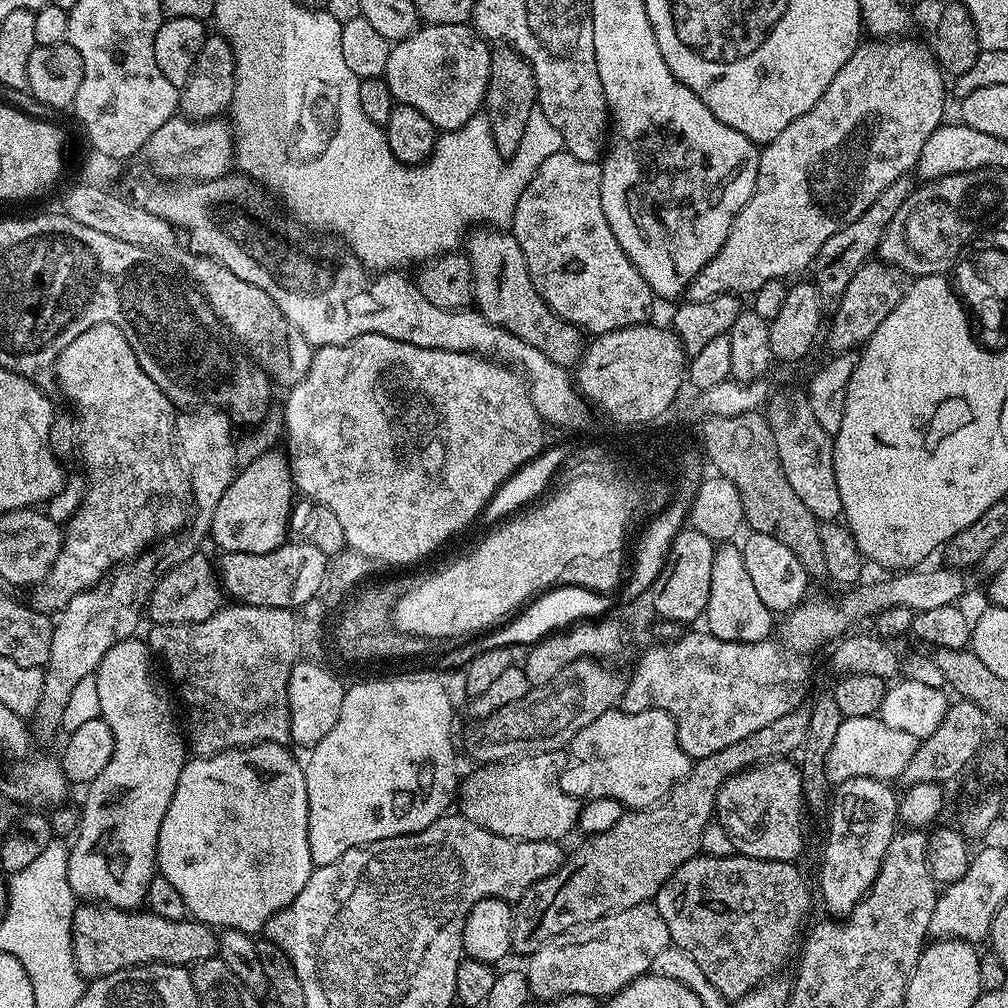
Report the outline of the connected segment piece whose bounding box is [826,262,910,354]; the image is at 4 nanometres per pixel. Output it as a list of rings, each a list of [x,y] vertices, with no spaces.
[[[869,262],[863,264],[850,278],[850,286],[846,286],[846,294],[842,294],[840,303],[836,305],[831,313],[832,325],[827,325],[826,336],[828,332],[828,344],[832,347],[831,351],[836,354],[844,354],[849,350],[859,349],[867,344],[868,339],[882,326],[886,319],[886,314],[902,302],[902,298],[908,293],[910,277],[907,272],[894,264],[885,264],[883,262]]]

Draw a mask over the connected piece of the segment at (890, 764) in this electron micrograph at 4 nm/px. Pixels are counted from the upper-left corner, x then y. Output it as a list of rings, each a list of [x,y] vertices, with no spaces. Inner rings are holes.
[[[879,715],[845,718],[838,726],[838,734],[830,746],[830,754],[824,763],[824,775],[833,785],[863,776],[895,781],[914,758],[917,743],[918,737],[914,734],[906,734],[906,730],[894,730],[894,726],[886,726]]]

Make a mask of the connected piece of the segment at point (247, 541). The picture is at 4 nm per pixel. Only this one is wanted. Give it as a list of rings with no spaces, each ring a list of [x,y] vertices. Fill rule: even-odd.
[[[268,451],[254,458],[254,462],[243,465],[230,482],[226,494],[222,494],[222,502],[218,502],[214,510],[210,529],[217,549],[262,554],[285,543],[287,536],[284,535],[290,532],[294,485],[287,455],[278,451]]]

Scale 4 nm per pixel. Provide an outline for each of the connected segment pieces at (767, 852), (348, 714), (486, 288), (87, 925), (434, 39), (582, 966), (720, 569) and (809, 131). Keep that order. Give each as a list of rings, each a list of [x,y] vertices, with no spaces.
[[[788,758],[779,760],[766,760],[745,768],[742,772],[735,772],[718,790],[716,799],[715,819],[730,834],[736,852],[742,856],[758,858],[759,860],[786,860],[799,861],[800,851],[804,848],[804,808],[806,797],[804,795],[804,776],[799,767]]]
[[[408,672],[405,676],[388,676],[385,680],[364,680],[347,689],[342,698],[342,710],[334,730],[322,738],[307,753],[308,764],[303,765],[306,778],[306,798],[308,799],[308,837],[310,838],[310,858],[315,867],[321,868],[330,862],[338,862],[346,850],[357,848],[359,844],[369,844],[371,840],[405,836],[411,832],[426,830],[435,820],[440,819],[453,807],[458,796],[458,775],[456,776],[456,748],[452,745],[452,711],[454,705],[447,697],[444,681],[439,675],[427,676],[424,672]]]
[[[476,230],[466,240],[466,255],[472,264],[475,311],[485,316],[494,326],[521,336],[530,342],[530,346],[534,346],[534,350],[542,350],[550,362],[571,369],[579,364],[580,357],[584,355],[585,333],[575,324],[567,324],[550,310],[550,306],[530,282],[530,270],[526,270],[526,258],[522,258],[522,246],[518,246],[512,235],[499,236],[496,232],[499,231]]]
[[[95,902],[81,903],[72,919],[74,962],[88,982],[143,964],[191,966],[213,959],[217,952],[217,933],[201,920],[167,920],[147,910],[109,908],[107,904]]]
[[[424,24],[406,39],[397,41],[391,50],[390,59],[384,71],[384,78],[390,86],[393,99],[413,106],[439,131],[458,129],[483,107],[485,90],[489,84],[490,56],[489,43],[465,24]]]
[[[655,903],[630,906],[553,936],[546,946],[527,957],[528,991],[537,1001],[556,1000],[570,994],[614,996],[638,977],[651,973],[654,957],[668,947],[666,922],[662,922]]]
[[[721,543],[714,554],[714,571],[710,573],[707,620],[707,631],[713,636],[723,640],[737,640],[740,644],[753,644],[759,640],[769,639],[773,635],[774,614],[764,605],[762,598],[758,598],[750,573],[746,571],[743,547],[735,543]]]
[[[868,38],[857,44],[854,54],[850,54],[846,66],[842,66],[842,70],[838,70],[838,74],[834,74],[830,86],[826,86],[822,98],[818,98],[818,102],[814,102],[814,106],[810,106],[810,110],[806,110],[806,114],[802,114],[802,118],[794,118],[794,122],[790,122],[790,126],[786,126],[786,130],[782,130],[782,134],[778,134],[778,138],[774,138],[769,144],[760,148],[758,178],[754,182],[754,194],[750,194],[750,202],[746,202],[746,206],[742,206],[738,218],[734,218],[734,226],[730,226],[730,234],[726,238],[722,250],[718,250],[718,254],[714,254],[714,258],[710,258],[710,262],[706,262],[706,266],[702,266],[702,270],[698,270],[696,277],[688,283],[686,289],[688,300],[700,302],[727,292],[751,294],[758,286],[762,286],[762,282],[784,280],[789,278],[788,276],[794,275],[795,272],[802,271],[803,268],[805,270],[811,269],[818,250],[822,250],[826,238],[834,238],[834,234],[838,234],[838,230],[842,230],[850,222],[854,222],[854,218],[861,216],[872,205],[874,198],[878,198],[878,194],[882,194],[882,190],[886,190],[886,186],[890,186],[890,182],[909,175],[919,165],[922,146],[926,146],[926,138],[930,138],[930,134],[934,134],[934,130],[939,128],[945,119],[944,80],[946,81],[946,76],[940,65],[937,64],[933,49],[929,45],[927,48],[926,45],[919,44],[916,40],[908,39]]]

